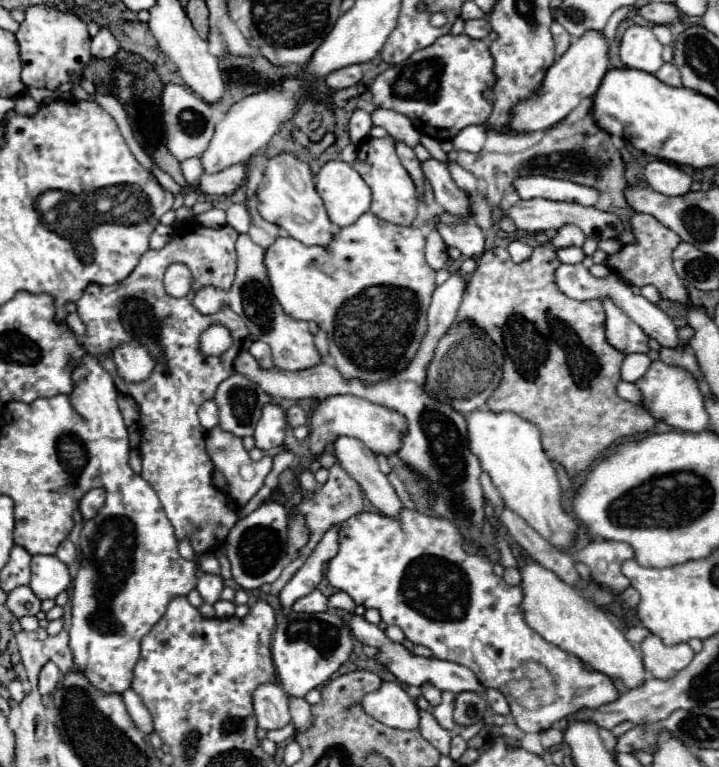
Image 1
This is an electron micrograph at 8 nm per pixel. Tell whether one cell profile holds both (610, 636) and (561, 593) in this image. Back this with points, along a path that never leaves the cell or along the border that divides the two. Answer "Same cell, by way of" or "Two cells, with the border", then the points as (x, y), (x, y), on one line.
Same cell, by way of (611, 632)

